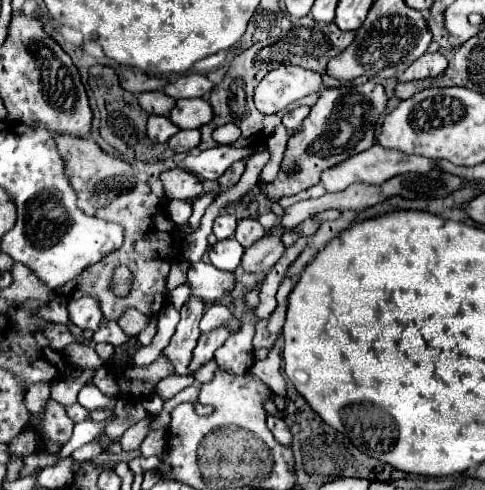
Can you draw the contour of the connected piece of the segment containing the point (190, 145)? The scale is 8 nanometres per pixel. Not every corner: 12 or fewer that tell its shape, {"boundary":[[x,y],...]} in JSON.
{"boundary":[[199,129],[179,131],[169,139],[175,153],[187,153],[201,141]]}

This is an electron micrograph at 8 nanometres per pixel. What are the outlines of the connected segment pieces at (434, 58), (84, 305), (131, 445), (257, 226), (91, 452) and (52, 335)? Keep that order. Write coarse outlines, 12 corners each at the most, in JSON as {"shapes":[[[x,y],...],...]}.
{"shapes":[[[425,53],[411,63],[399,83],[437,77],[447,67],[441,53]],[[93,297],[69,301],[69,321],[97,331],[101,309]],[[153,417],[139,421],[121,437],[123,451],[139,451]],[[255,219],[239,221],[235,239],[245,249],[265,235]],[[99,441],[75,449],[75,461],[87,461],[103,453]],[[49,323],[43,333],[53,349],[61,351],[73,343],[69,327]]]}

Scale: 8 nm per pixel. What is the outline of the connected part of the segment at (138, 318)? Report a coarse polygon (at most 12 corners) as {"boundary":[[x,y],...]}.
{"boundary":[[127,311],[119,325],[125,333],[137,337],[149,319],[139,311]]}

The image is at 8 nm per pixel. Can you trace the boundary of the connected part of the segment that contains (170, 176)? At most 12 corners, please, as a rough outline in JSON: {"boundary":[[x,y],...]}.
{"boundary":[[185,169],[159,175],[165,197],[193,201],[201,181]]}

